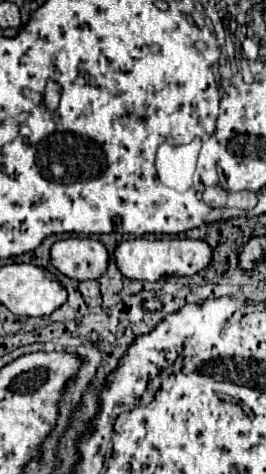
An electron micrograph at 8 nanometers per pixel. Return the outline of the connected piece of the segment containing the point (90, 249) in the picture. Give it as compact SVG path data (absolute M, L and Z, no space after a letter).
M68 237L52 245L50 261L60 273L76 281L90 281L106 271L108 251L96 239Z

